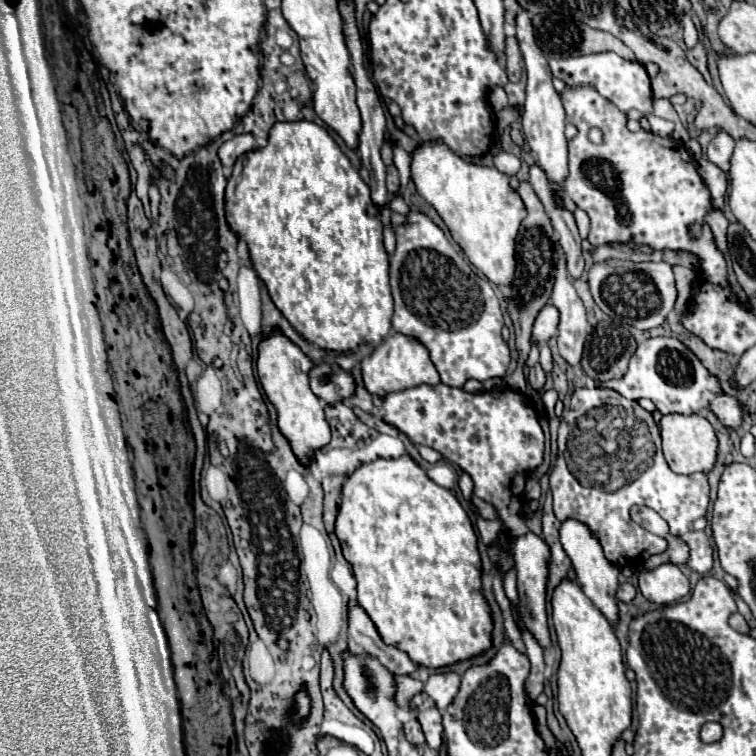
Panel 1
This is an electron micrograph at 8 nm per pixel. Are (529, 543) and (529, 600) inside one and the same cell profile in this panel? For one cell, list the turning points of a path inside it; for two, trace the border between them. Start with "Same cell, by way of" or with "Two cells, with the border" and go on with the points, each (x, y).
Same cell, by way of (537, 586)

